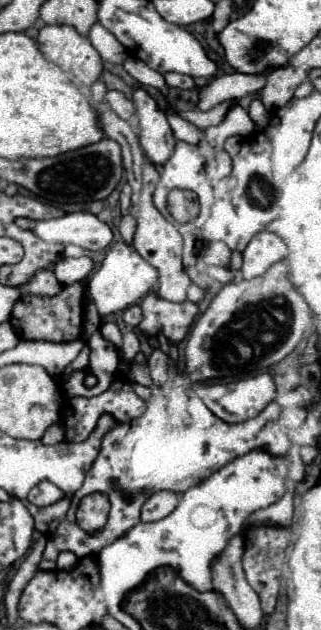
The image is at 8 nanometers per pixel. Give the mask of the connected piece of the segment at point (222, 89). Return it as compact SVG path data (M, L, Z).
M223 74L217 76L209 86L205 86L199 94L199 110L209 110L225 100L241 100L245 96L257 94L265 86L265 74L245 76L245 74Z

